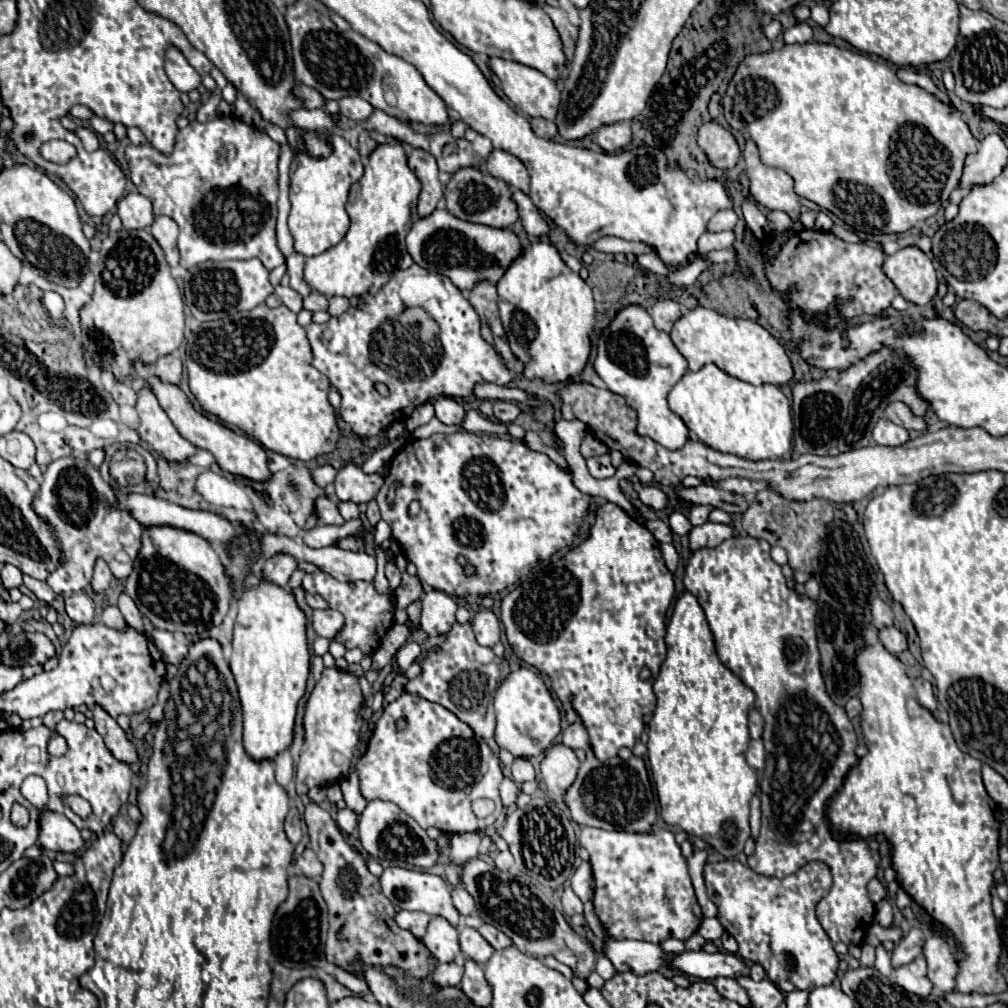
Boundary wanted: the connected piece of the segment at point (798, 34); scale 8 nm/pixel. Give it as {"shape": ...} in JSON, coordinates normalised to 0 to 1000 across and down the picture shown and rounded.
{"shape":[[[794,21],[778,31],[780,43],[800,43],[806,39],[806,27],[800,21]]]}

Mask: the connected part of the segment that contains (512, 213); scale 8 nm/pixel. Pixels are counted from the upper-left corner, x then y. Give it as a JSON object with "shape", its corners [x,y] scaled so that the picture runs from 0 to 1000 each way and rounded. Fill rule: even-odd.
{"shape":[[[470,166],[454,168],[440,188],[440,197],[442,197],[444,209],[458,219],[500,227],[514,217],[512,201],[506,195],[504,184],[498,178],[492,178],[486,172],[480,172],[478,168],[470,168]]]}

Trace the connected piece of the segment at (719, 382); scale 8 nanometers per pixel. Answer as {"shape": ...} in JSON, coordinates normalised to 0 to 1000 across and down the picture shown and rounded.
{"shape":[[[708,360],[694,368],[681,368],[663,392],[665,406],[677,414],[681,424],[692,436],[714,447],[732,451],[744,457],[774,455],[786,443],[786,414],[784,398],[770,382],[744,382],[724,374]]]}

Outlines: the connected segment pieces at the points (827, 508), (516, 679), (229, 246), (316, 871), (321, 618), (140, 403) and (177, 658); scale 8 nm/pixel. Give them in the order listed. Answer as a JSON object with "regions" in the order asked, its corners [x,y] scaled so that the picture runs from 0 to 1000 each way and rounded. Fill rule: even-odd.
{"regions":[[[[766,485],[750,489],[742,507],[736,511],[736,523],[744,533],[760,535],[764,541],[774,541],[782,549],[782,561],[788,566],[792,578],[800,578],[812,561],[813,541],[819,521],[827,515],[823,497],[782,497]]],[[[522,662],[508,666],[490,689],[492,727],[490,733],[496,741],[504,743],[510,751],[532,751],[540,747],[556,729],[556,705],[550,697],[540,676]]],[[[217,114],[212,120],[196,122],[190,120],[185,128],[177,130],[173,150],[161,154],[145,144],[129,144],[125,158],[129,164],[129,178],[135,188],[151,197],[153,213],[171,215],[177,225],[177,249],[179,263],[192,265],[206,257],[258,257],[264,267],[282,263],[282,253],[274,241],[274,199],[276,199],[276,156],[278,144],[270,140],[262,130],[244,124],[232,114]]],[[[304,840],[304,844],[300,846],[298,852],[294,852],[294,858],[298,860],[300,868],[308,868],[308,870],[315,870],[319,866],[317,854],[313,854],[313,848],[310,846],[310,842]]],[[[329,604],[312,606],[310,620],[312,620],[312,626],[317,632],[323,632],[323,634],[329,636],[337,628],[337,624],[341,622],[341,612],[335,606],[329,606]]],[[[147,384],[137,388],[133,406],[137,410],[137,432],[165,457],[185,457],[187,451],[194,447],[194,443],[175,428]]],[[[153,624],[149,628],[153,640],[163,648],[163,654],[171,660],[177,660],[185,648],[187,648],[187,638],[183,634],[177,634],[173,632],[173,628],[169,626],[159,626],[159,624]]]]}

